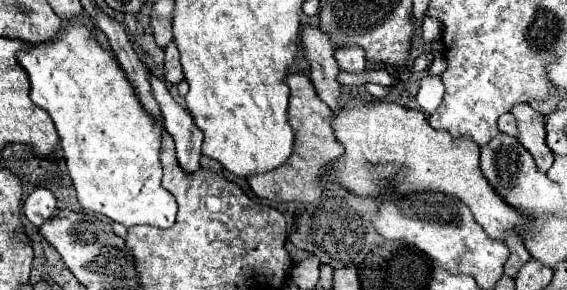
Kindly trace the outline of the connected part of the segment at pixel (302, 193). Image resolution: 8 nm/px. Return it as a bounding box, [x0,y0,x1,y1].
[249,73,343,203]

